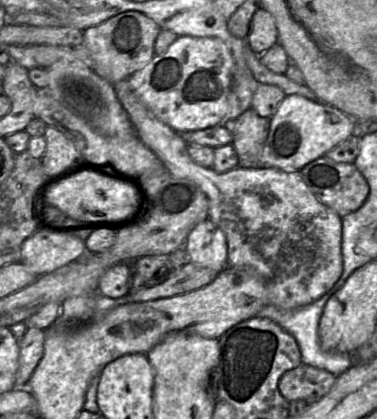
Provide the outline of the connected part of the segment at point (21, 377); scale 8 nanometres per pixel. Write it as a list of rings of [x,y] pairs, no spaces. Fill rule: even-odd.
[[[28,327],[20,339],[16,386],[26,386],[27,381],[42,357],[44,339],[44,330],[35,327]]]

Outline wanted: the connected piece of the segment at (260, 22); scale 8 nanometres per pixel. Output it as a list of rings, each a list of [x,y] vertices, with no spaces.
[[[263,7],[254,13],[246,41],[247,45],[258,55],[262,55],[278,43],[275,19]]]

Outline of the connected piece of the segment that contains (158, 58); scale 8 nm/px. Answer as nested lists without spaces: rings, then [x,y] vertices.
[[[178,36],[164,53],[154,55],[127,80],[159,120],[183,134],[226,121],[234,68],[232,53],[220,38]]]

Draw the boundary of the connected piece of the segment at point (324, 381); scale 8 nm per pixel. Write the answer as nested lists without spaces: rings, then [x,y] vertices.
[[[301,363],[299,366],[285,372],[280,377],[278,389],[288,402],[306,400],[309,403],[315,403],[330,391],[335,381],[336,376],[332,373]]]

